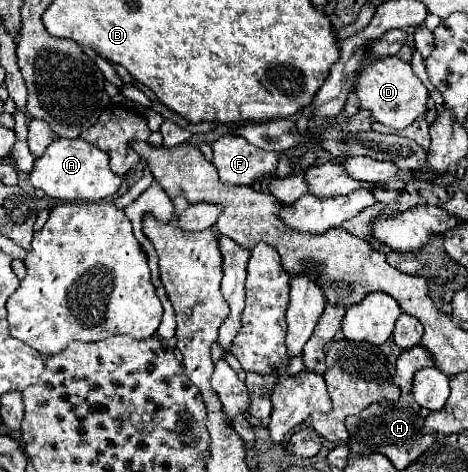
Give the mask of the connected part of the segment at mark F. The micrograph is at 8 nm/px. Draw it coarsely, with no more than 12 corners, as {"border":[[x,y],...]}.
{"border":[[224,135],[212,143],[228,185],[252,185],[276,171],[278,153]]}

